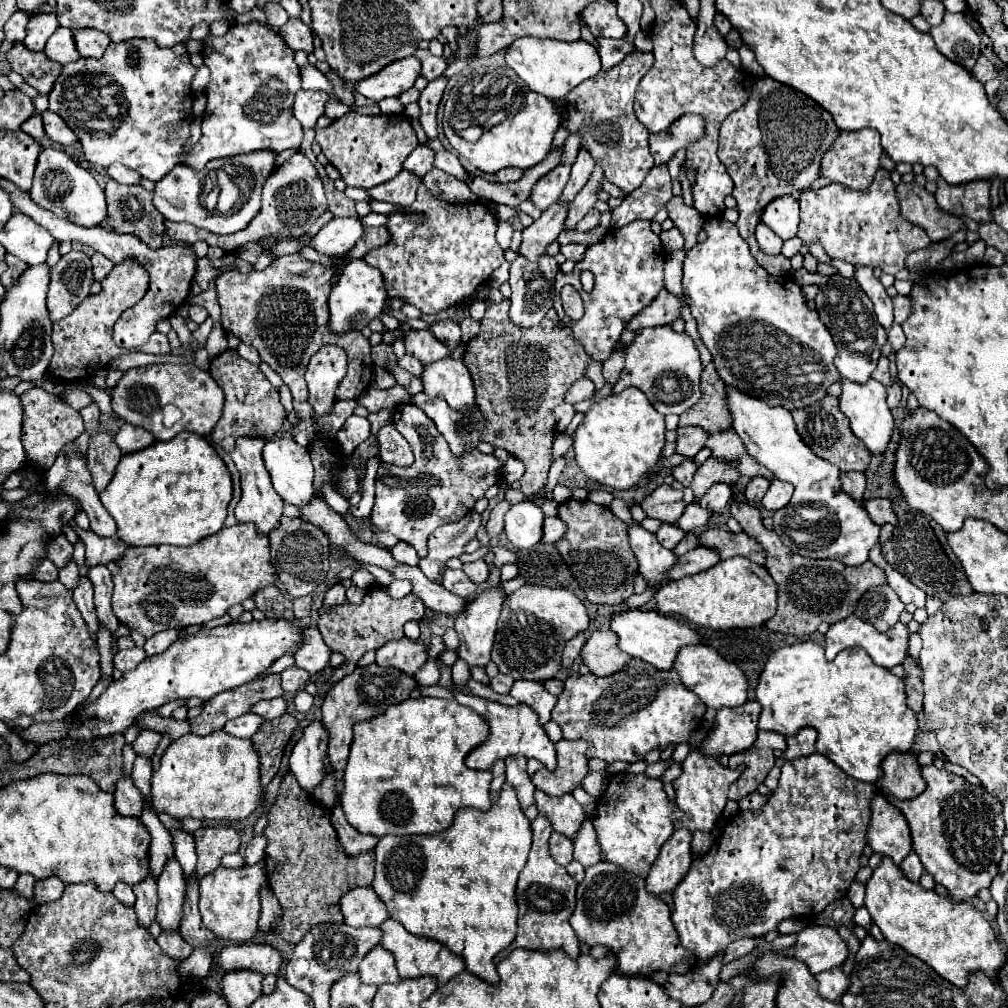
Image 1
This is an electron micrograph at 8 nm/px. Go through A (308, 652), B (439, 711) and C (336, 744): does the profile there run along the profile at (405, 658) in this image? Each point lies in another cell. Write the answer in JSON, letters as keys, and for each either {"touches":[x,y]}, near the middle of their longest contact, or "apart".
{"A":"apart","B":"apart","C":{"touches":[394,668]}}

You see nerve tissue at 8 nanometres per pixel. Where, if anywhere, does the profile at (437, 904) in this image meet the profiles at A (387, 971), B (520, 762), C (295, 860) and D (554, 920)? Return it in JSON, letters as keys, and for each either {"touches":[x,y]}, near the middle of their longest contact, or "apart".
{"A":"apart","B":{"touches":[516,794]},"C":{"touches":[373,868]},"D":{"touches":[517,883]}}

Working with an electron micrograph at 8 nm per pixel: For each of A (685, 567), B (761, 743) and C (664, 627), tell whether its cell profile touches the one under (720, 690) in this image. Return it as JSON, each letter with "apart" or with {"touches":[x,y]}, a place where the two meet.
{"A":"apart","B":"apart","C":{"touches":[682,648]}}

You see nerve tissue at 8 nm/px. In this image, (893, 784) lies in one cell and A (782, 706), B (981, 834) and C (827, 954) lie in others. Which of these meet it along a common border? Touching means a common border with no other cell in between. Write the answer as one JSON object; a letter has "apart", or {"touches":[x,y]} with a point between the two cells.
{"A":{"touches":[885,757]},"B":{"touches":[917,795]},"C":"apart"}

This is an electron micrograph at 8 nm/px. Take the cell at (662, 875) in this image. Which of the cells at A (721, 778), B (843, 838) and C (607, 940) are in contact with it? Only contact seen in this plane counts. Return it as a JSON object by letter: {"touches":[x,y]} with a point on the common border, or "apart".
{"A":{"touches":[684,827]},"B":{"touches":[683,875]},"C":{"touches":[649,891]}}

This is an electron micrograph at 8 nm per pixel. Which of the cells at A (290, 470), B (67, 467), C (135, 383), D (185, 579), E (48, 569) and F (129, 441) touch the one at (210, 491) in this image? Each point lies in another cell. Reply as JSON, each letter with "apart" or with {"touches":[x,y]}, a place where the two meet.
{"A":"apart","B":{"touches":[108,512]},"C":{"touches":[179,434]},"D":{"touches":[176,545]},"E":"apart","F":{"touches":[139,449]}}

